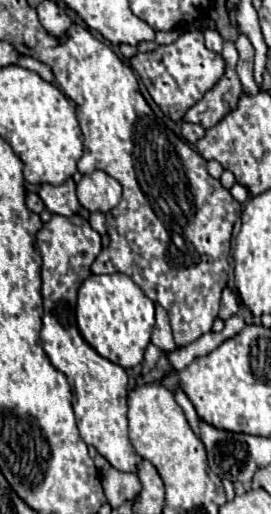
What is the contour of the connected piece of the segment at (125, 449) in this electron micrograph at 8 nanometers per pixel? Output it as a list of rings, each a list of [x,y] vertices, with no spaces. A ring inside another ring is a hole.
[[[53,215],[51,217],[51,221],[47,221],[45,225],[43,225],[43,229],[37,233],[37,247],[39,247],[39,251],[41,251],[41,257],[43,257],[43,267],[41,267],[41,277],[43,277],[43,329],[41,329],[41,343],[43,343],[43,349],[45,349],[45,353],[49,355],[49,359],[51,359],[51,363],[61,371],[61,373],[65,373],[67,375],[67,379],[69,379],[69,383],[73,385],[73,391],[75,391],[75,399],[77,399],[77,403],[73,403],[73,409],[75,409],[75,417],[77,417],[77,429],[79,429],[79,435],[81,435],[81,439],[87,443],[87,445],[93,445],[115,469],[119,469],[119,471],[129,471],[129,473],[133,473],[135,471],[135,463],[139,463],[139,455],[133,451],[133,447],[131,447],[131,441],[129,441],[129,435],[127,435],[127,373],[125,373],[125,369],[123,367],[119,367],[119,365],[115,365],[115,363],[111,363],[109,359],[105,359],[105,357],[101,357],[85,339],[83,339],[83,335],[81,335],[81,331],[79,331],[79,327],[77,327],[77,319],[75,319],[75,303],[77,303],[77,289],[79,289],[79,285],[85,281],[85,277],[89,277],[91,275],[91,263],[93,263],[93,259],[95,259],[95,255],[99,255],[99,251],[101,251],[101,237],[99,237],[99,233],[97,231],[93,231],[91,229],[91,225],[85,221],[85,219],[81,219],[79,215],[73,215],[73,217],[63,217],[63,215]]]

